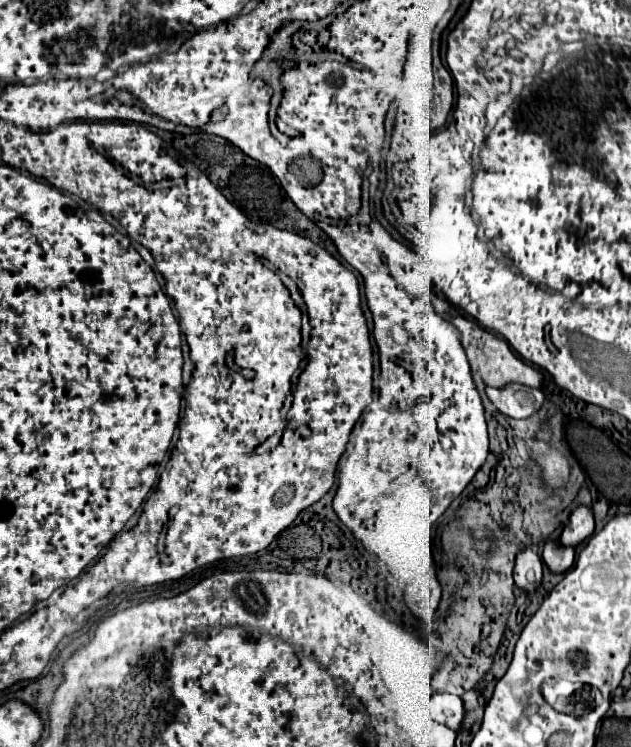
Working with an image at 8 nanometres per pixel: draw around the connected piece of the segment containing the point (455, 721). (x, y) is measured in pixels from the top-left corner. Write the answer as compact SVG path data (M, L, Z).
M435 693L429 703L429 715L437 723L447 725L449 729L457 731L465 717L463 701L461 701L461 697L451 695L451 693Z

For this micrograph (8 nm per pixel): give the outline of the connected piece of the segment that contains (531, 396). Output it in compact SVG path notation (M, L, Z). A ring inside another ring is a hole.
M507 383L505 387L487 387L485 389L491 403L507 417L525 419L533 415L543 405L543 391L533 389L521 383Z

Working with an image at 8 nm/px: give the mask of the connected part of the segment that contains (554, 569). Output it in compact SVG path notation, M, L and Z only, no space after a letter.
M547 541L543 547L543 561L551 573L565 573L575 561L575 549L561 547L557 541Z

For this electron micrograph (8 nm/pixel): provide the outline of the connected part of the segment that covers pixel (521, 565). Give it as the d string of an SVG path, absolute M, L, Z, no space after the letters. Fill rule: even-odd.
M523 549L517 555L515 573L513 573L517 589L525 593L533 593L541 585L541 577L543 577L543 563L539 555L533 549Z

